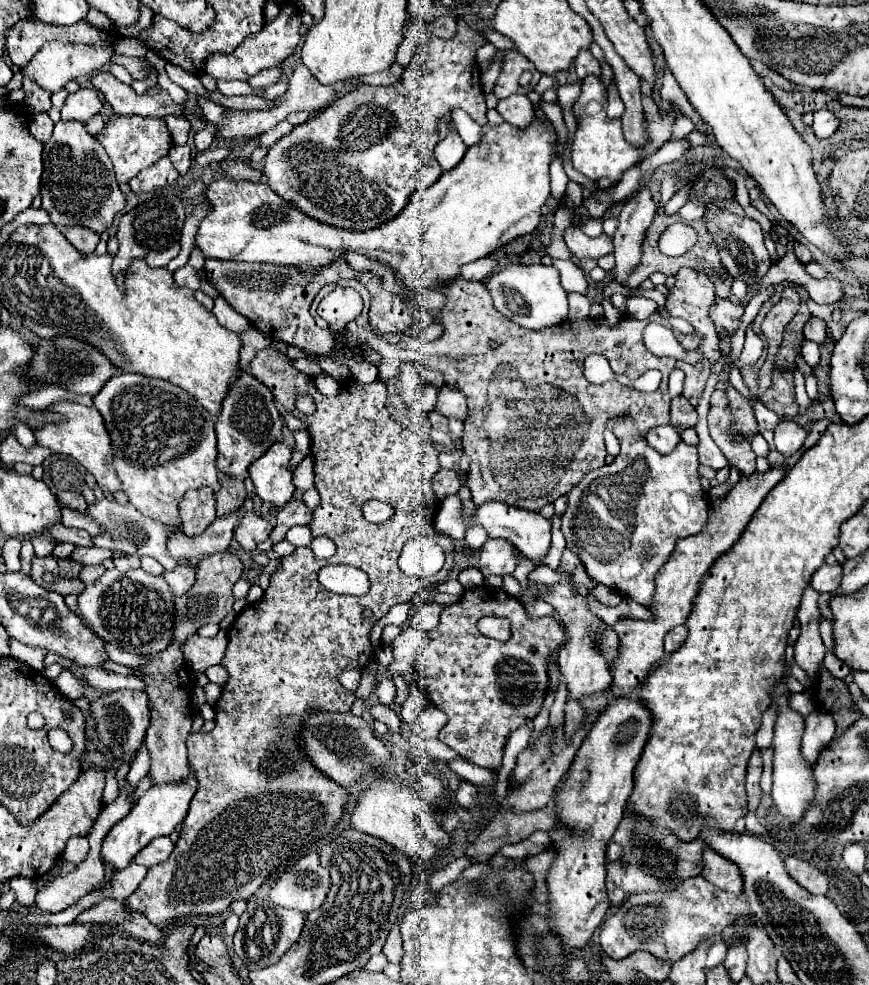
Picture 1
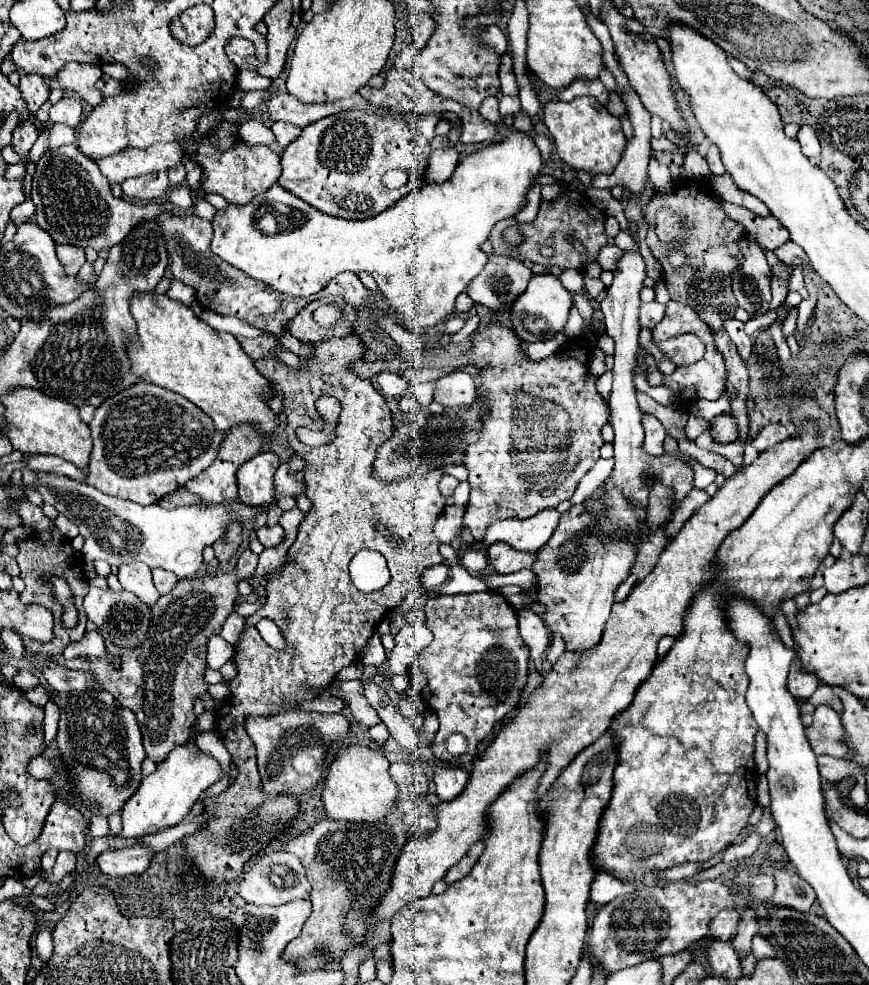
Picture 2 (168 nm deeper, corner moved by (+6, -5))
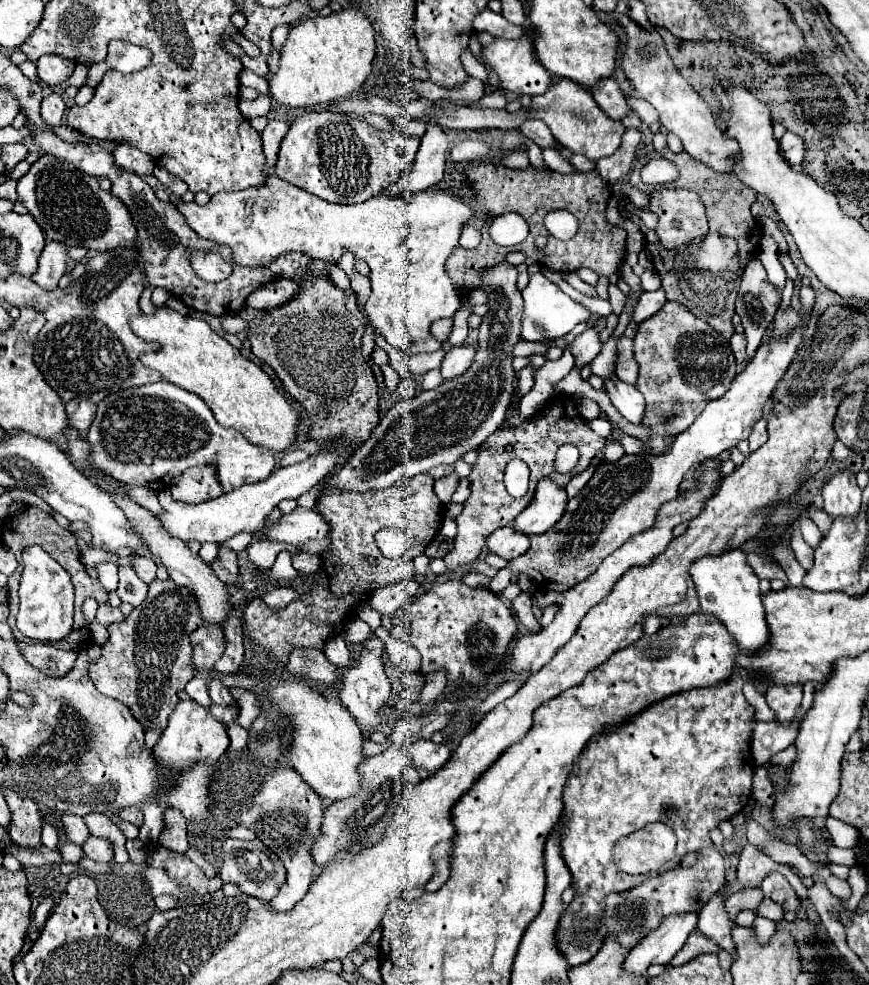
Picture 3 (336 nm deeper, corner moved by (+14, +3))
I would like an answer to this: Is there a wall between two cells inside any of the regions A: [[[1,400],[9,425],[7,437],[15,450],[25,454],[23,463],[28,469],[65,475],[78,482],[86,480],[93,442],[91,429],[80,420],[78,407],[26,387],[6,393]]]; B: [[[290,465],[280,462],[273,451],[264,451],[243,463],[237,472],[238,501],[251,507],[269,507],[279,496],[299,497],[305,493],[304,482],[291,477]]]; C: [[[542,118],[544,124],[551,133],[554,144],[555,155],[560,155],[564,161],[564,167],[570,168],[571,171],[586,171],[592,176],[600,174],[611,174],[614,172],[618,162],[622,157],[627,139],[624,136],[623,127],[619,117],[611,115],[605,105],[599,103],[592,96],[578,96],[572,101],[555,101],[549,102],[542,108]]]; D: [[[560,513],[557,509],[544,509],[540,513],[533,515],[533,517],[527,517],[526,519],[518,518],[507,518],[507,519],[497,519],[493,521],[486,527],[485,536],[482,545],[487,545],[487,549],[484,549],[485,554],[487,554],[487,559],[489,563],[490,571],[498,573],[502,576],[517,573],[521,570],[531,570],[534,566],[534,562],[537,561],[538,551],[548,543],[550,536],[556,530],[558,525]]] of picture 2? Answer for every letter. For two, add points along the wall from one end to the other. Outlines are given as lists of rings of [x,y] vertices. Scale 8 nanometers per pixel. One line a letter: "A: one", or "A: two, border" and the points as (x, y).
A: two, border (25, 454), (32, 452), (54, 454), (69, 460), (86, 472)
B: two, border (280, 462), (273, 476), (274, 496), (276, 498)
C: one
D: two, border (488, 546), (500, 541), (519, 551), (534, 552), (536, 554)

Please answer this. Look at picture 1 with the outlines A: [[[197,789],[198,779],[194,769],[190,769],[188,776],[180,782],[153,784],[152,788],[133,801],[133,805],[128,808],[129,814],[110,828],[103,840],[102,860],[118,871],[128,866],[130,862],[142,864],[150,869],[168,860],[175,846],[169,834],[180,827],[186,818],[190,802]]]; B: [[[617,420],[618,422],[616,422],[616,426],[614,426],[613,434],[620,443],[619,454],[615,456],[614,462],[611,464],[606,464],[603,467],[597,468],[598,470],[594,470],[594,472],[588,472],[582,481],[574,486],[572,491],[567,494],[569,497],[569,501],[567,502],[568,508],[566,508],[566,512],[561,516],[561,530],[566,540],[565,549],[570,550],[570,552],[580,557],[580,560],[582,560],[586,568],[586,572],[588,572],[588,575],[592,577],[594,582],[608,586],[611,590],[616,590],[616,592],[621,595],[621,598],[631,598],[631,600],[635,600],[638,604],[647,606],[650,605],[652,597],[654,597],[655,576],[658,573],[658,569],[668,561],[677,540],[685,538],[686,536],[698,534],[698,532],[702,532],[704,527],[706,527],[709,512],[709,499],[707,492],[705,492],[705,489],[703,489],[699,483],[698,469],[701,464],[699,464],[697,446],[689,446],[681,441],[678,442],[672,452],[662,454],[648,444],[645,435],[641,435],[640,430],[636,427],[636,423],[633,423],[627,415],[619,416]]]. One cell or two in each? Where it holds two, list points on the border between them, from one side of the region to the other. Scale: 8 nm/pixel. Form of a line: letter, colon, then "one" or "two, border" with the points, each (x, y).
A: two, border (168, 836), (163, 835), (153, 838), (131, 861)
B: one

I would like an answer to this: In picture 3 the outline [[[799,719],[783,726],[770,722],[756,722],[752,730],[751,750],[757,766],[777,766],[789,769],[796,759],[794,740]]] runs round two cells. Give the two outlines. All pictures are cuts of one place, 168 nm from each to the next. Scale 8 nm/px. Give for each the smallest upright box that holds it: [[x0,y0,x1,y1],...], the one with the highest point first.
[[751,719,799,766],[767,744,796,769]]

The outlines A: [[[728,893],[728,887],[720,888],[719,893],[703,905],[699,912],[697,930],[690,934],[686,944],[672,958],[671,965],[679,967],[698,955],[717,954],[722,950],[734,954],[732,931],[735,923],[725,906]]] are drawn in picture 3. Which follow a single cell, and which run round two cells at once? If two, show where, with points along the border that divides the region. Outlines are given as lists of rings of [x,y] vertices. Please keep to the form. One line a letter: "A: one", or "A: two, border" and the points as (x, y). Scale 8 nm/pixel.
A: two, border (696, 931), (708, 936), (723, 949)

